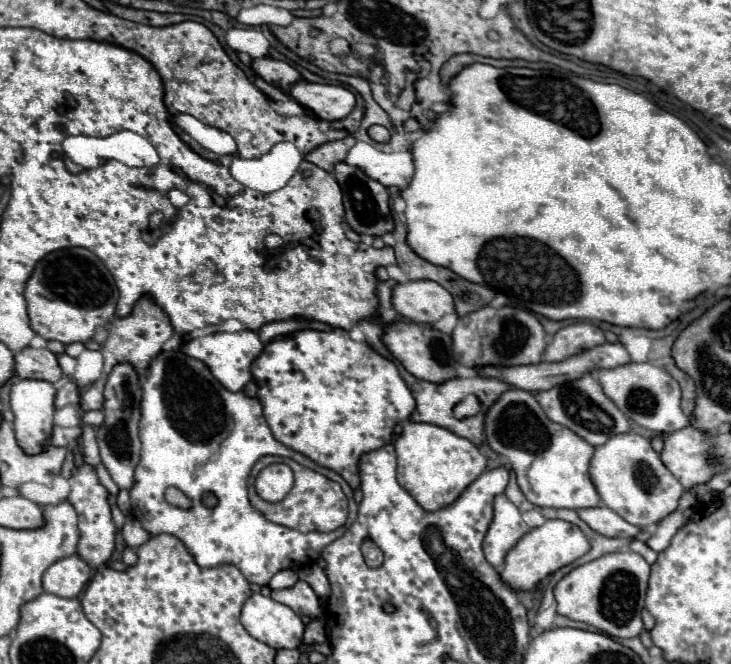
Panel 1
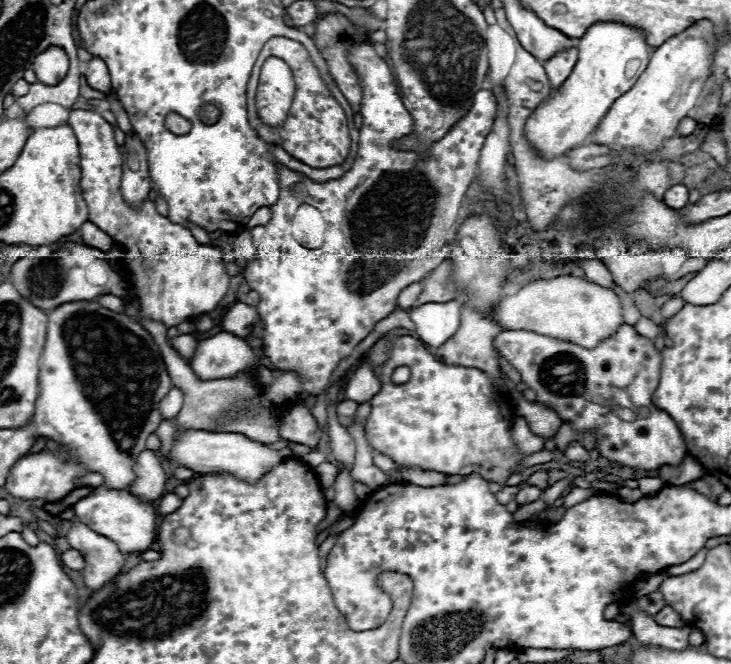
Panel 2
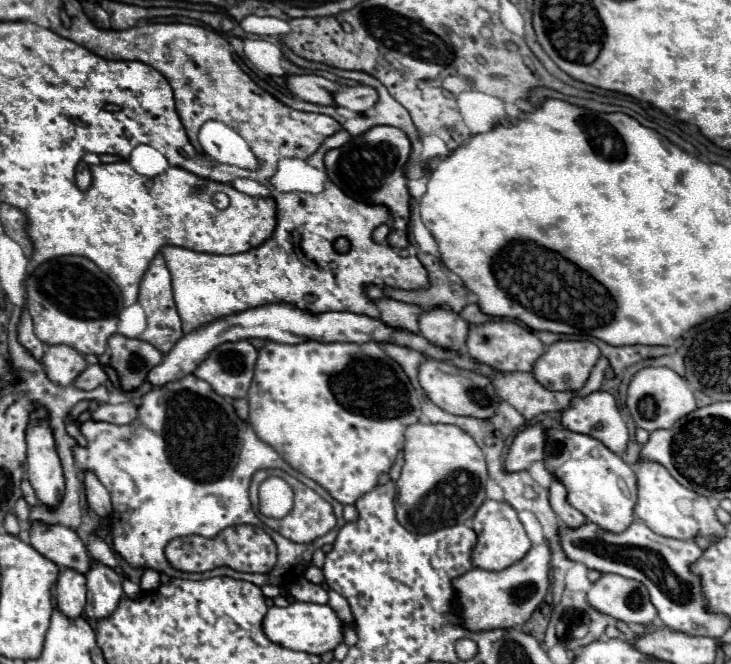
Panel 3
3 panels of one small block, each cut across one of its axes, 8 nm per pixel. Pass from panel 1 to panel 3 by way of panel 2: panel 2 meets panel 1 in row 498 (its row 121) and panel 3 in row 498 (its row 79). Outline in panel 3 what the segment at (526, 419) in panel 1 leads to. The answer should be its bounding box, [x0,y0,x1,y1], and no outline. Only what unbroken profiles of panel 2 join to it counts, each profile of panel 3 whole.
[544,428,638,534]

